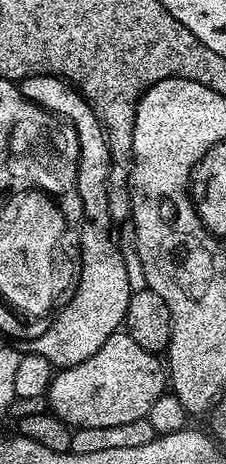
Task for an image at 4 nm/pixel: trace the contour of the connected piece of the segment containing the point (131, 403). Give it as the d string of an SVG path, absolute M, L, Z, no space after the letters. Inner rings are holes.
M118 331L82 363L60 369L55 374L46 394L47 408L58 419L71 425L73 429L86 427L119 427L122 423L134 423L134 419L147 417L150 407L166 391L166 365L157 354L146 351L146 347L134 343L126 332Z

